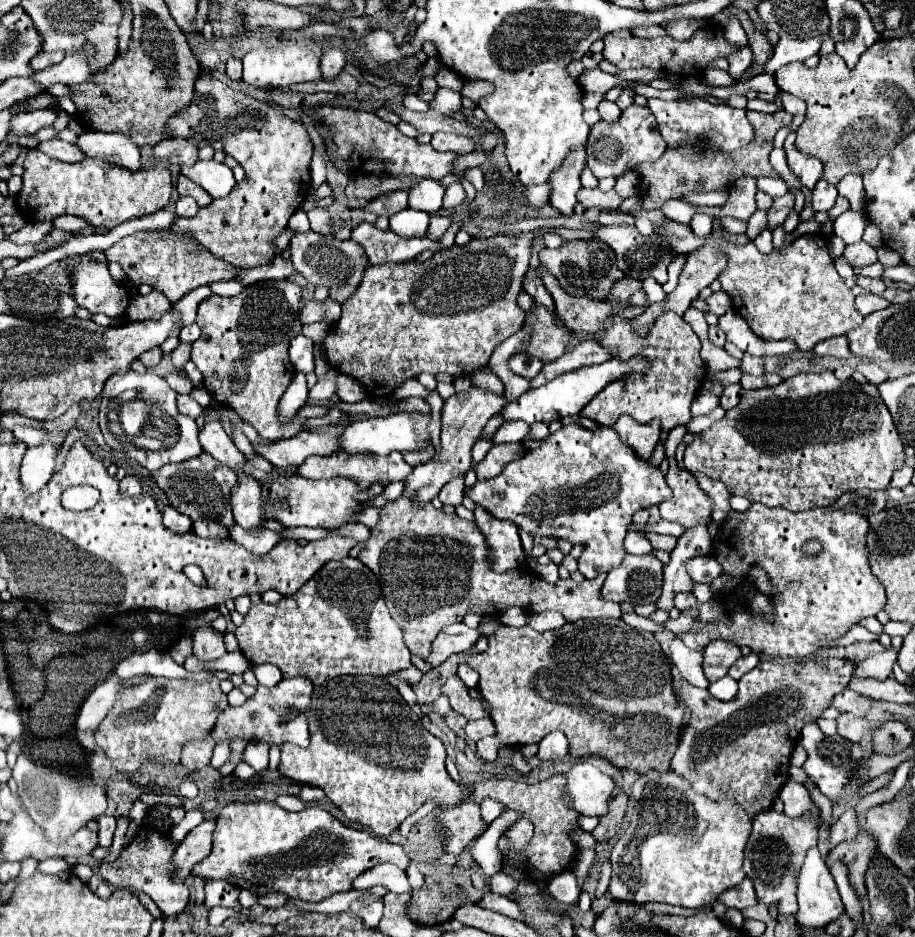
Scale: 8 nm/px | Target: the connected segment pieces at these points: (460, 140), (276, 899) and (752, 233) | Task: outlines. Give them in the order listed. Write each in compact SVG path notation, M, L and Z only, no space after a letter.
M437 132L437 134L433 134L431 146L437 152L453 152L457 156L469 154L475 148L475 144L473 144L471 138L459 136L459 134L449 134L449 132Z
M267 892L265 896L259 896L259 904L265 908L283 908L287 904L289 896L283 892Z
M757 210L757 212L747 220L747 230L745 230L745 234L747 234L749 240L755 240L765 228L767 228L767 212Z

